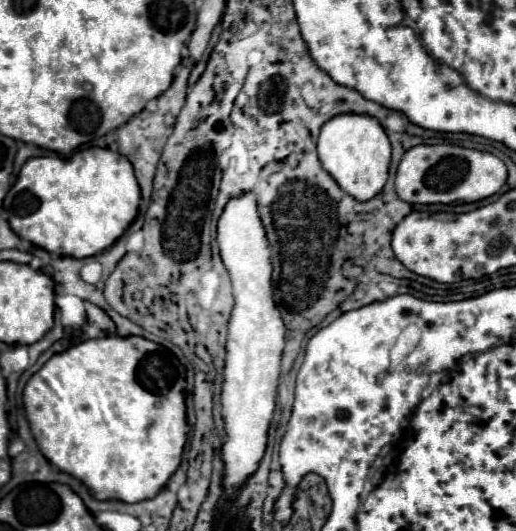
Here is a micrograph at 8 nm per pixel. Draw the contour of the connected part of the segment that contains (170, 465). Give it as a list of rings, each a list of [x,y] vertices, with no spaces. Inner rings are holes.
[[[107,336],[107,338],[95,338],[95,340],[85,340],[61,354],[55,354],[37,374],[31,376],[31,380],[25,386],[23,392],[23,402],[25,402],[25,412],[27,412],[27,420],[31,424],[31,432],[39,444],[39,450],[43,452],[43,456],[55,464],[59,470],[83,480],[87,484],[87,488],[91,488],[91,494],[97,500],[121,500],[121,502],[141,502],[141,500],[149,500],[155,498],[159,494],[159,490],[165,486],[165,482],[171,478],[171,474],[177,470],[179,462],[181,462],[181,454],[183,454],[183,446],[190,430],[186,418],[186,406],[184,390],[186,388],[185,368],[179,364],[179,360],[173,356],[173,372],[165,372],[167,370],[167,356],[169,354],[133,354],[133,350],[125,350],[125,338],[121,336]],[[163,356],[163,372],[159,372],[161,368],[155,364],[159,358]]]

